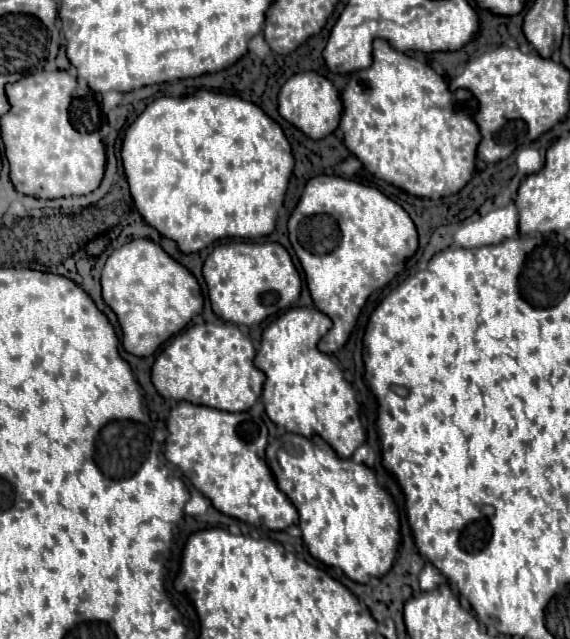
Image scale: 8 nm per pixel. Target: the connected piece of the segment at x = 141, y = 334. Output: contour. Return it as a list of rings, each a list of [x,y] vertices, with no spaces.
[[[131,240],[117,248],[105,262],[101,270],[101,294],[103,302],[115,312],[117,322],[123,332],[123,348],[139,358],[151,356],[159,346],[163,346],[171,336],[181,332],[195,314],[203,310],[203,294],[197,280],[173,258],[169,258],[151,240]]]

